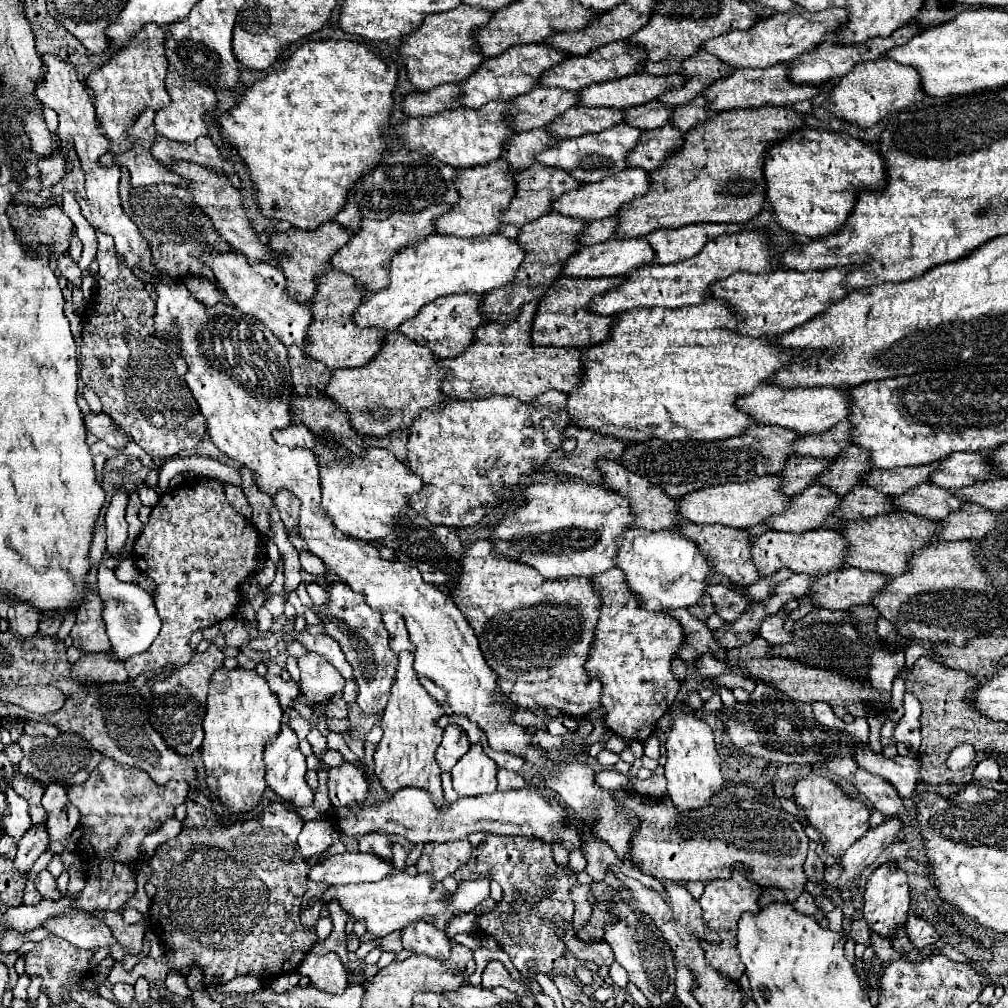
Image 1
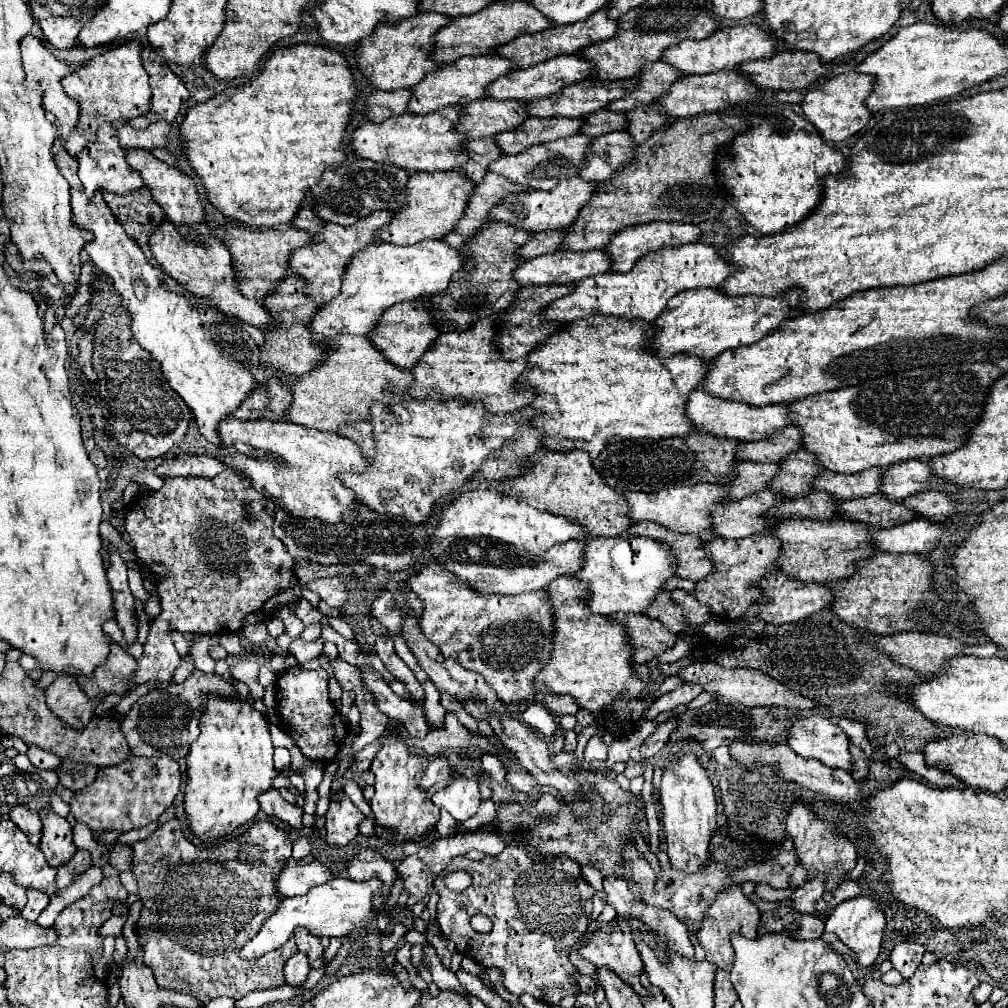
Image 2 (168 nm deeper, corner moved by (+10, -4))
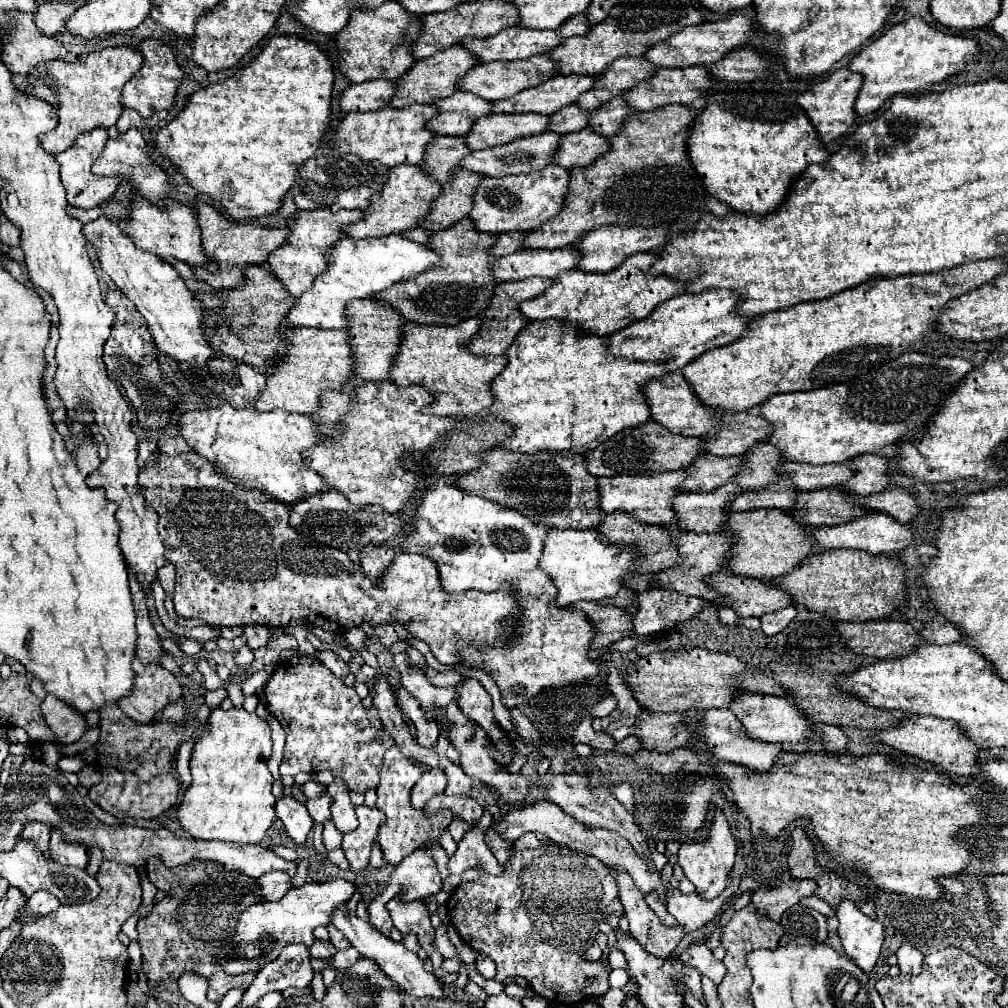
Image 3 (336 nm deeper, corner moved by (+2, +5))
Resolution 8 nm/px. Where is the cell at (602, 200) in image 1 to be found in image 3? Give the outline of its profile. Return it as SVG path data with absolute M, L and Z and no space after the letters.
M546 166L542 172L504 176L504 178L484 178L474 194L474 208L470 218L476 228L490 234L502 234L512 230L536 230L544 222L556 218L564 206L568 194L570 172L562 166Z

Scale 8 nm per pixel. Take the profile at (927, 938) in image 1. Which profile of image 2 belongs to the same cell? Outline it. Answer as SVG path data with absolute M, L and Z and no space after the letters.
M904 941L892 949L890 961L892 961L892 967L896 971L900 971L900 975L908 981L914 975L914 971L918 969L918 965L922 963L922 955L924 955L922 945L912 943L912 941Z

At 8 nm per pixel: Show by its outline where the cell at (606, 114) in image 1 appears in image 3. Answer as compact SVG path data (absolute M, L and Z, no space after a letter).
M492 114L480 118L466 136L472 150L484 150L500 144L508 144L514 138L540 134L550 128L550 116L544 114Z

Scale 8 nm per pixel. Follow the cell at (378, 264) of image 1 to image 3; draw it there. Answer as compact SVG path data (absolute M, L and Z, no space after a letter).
M300 210L296 214L296 220L290 224L292 234L288 236L288 240L268 256L272 274L276 274L290 290L290 294L298 298L304 290L308 290L308 286L312 286L316 276L326 270L326 252L332 248L332 244L346 236L346 226L360 222L364 214L364 210L338 210L336 214L330 210Z

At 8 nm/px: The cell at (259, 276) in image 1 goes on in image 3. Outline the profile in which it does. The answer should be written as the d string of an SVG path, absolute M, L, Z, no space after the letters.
M134 196L132 200L132 214L130 220L120 222L122 230L134 240L136 248L144 252L152 252L160 258L164 256L174 256L176 260L186 262L190 268L204 268L208 272L216 270L216 262L208 260L202 248L202 238L200 238L200 224L196 218L196 212L184 204L178 204L174 200L164 200L164 208L148 202L146 198Z

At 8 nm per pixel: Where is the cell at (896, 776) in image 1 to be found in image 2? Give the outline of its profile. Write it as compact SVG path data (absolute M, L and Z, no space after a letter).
M790 715L788 721L792 723L792 727L788 729L786 741L798 755L818 759L828 767L850 771L850 741L846 733L838 727L838 723L822 715Z

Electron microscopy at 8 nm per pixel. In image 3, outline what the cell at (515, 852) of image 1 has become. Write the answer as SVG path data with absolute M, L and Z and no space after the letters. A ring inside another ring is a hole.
M524 834L512 842L512 858L506 866L502 866L502 876L490 876L480 866L474 870L480 872L480 878L476 882L460 882L452 890L446 908L450 924L462 940L476 952L482 952L494 960L496 982L502 982L508 976L522 976L538 996L556 1004L578 1004L608 992L610 984L604 964L588 962L582 956L586 946L594 942L598 924L610 914L622 914L616 882L598 858L588 858L588 854L580 854L568 846L538 840L534 834ZM588 978L594 978L594 984L588 984Z

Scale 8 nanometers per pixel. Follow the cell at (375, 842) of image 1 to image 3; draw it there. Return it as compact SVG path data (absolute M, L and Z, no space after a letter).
M392 898L388 902L388 912L392 916L394 926L404 934L404 932L416 932L420 946L428 952L434 968L442 964L442 956L432 948L432 938L434 938L434 928L430 924L430 912L422 900L406 902L404 898Z

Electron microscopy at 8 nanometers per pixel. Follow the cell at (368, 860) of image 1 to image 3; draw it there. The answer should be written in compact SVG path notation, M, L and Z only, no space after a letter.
M268 872L268 874L262 874L256 884L260 884L260 890L264 894L266 900L280 900L288 888L292 888L290 884L290 874L284 874L284 872Z

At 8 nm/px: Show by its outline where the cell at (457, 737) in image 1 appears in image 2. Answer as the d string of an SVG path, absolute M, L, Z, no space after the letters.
M436 759L424 771L424 775L420 779L420 789L428 791L430 787L434 787L436 783L440 783L444 779L448 779L448 761L446 759Z

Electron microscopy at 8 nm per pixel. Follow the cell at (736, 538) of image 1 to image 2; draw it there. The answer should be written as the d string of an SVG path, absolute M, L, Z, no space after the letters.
M632 523L626 531L628 535L636 537L648 537L660 543L666 543L674 555L676 555L676 575L690 581L700 581L708 571L712 571L712 565L708 563L708 557L704 551L700 551L700 539L696 535L682 535L668 531L666 527L656 527L654 523Z

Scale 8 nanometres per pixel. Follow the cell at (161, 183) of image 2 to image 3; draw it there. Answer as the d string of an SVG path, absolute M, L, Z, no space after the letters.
M130 128L126 134L110 138L106 142L102 154L94 162L92 172L94 174L102 174L102 176L116 176L116 174L124 176L126 180L130 180L136 186L138 194L142 194L150 202L164 202L164 198L170 198L170 188L172 188L170 176L160 164L156 164L152 160L152 156L148 154L148 144L142 138L138 128Z

